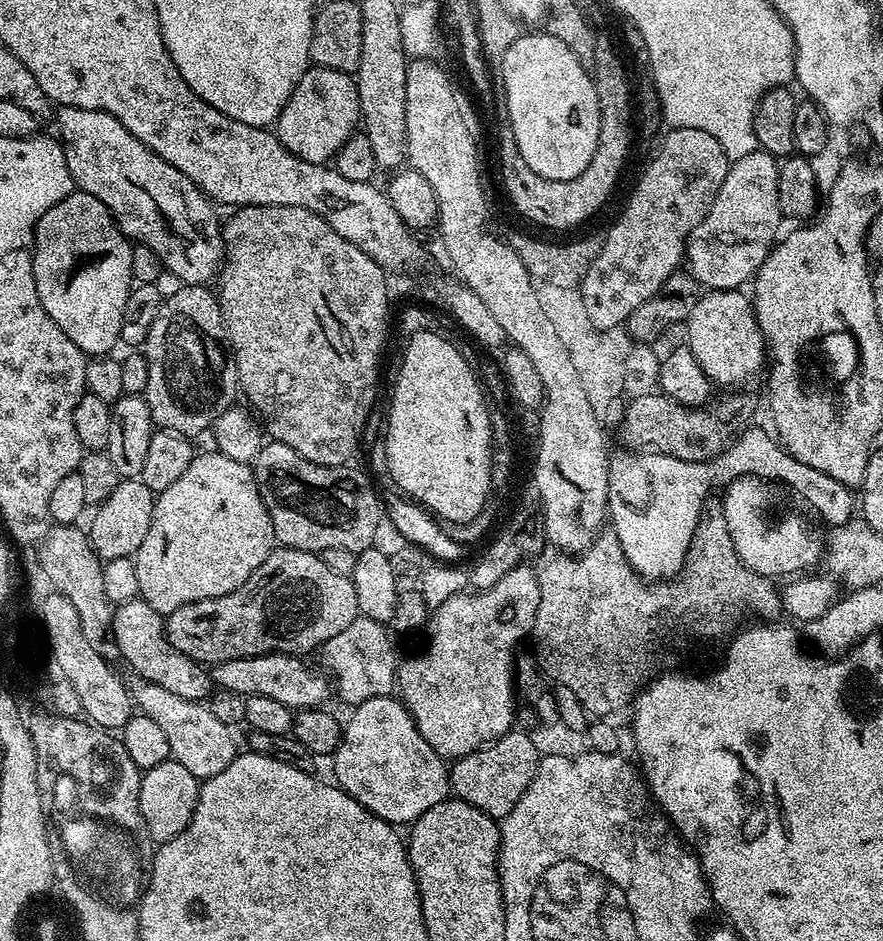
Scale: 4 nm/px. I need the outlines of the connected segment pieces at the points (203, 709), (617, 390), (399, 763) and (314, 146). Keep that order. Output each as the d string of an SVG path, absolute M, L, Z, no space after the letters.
M140 677L129 679L129 692L133 705L143 714L153 719L169 739L171 759L174 759L190 771L199 780L205 780L220 774L238 754L231 729L210 713L208 706L201 701L184 699L171 694L160 686L154 686Z
M539 281L535 293L542 306L546 318L554 320L561 329L564 356L573 360L576 368L576 380L580 380L580 388L584 388L584 400L592 404L596 400L596 386L600 386L601 405L610 403L614 398L632 399L649 395L658 385L660 376L660 356L644 342L639 342L622 326L603 329L590 321L579 289Z
M395 695L370 698L366 702L355 705L352 712L342 724L340 744L334 753L334 765L337 771L335 783L350 798L354 798L368 812L373 812L393 826L411 825L430 806L438 806L442 801L449 799L452 783L448 777L450 768L445 757L440 756L422 738L418 726L412 721L412 715Z
M310 66L302 74L300 81L294 86L286 106L282 106L280 117L274 125L274 135L279 138L281 146L300 160L311 164L328 164L353 139L352 131L357 131L361 123L360 102L356 81L347 72L330 70L319 66Z

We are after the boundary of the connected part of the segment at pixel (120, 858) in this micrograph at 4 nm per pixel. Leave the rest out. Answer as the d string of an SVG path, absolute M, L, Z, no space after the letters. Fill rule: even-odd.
M68 816L60 824L60 840L69 858L96 878L105 878L107 895L120 906L133 905L140 896L136 856L123 829L105 824L92 816Z

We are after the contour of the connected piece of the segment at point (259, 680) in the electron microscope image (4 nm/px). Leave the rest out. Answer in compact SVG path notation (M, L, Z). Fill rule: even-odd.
M271 652L265 656L227 660L215 665L210 675L217 689L225 688L234 694L242 694L245 698L274 698L277 702L282 702L282 706L293 710L318 708L325 703L323 700L327 698L328 692L330 696L330 680L319 667L311 668L308 662L298 656L287 656L284 652Z

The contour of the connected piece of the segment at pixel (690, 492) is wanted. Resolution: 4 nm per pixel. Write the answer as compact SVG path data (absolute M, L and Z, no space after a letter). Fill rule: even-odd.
M620 450L609 459L607 515L610 528L616 533L630 566L645 581L663 581L684 567L684 556L705 511L708 472L704 468L707 467L703 463L665 456L660 450Z

